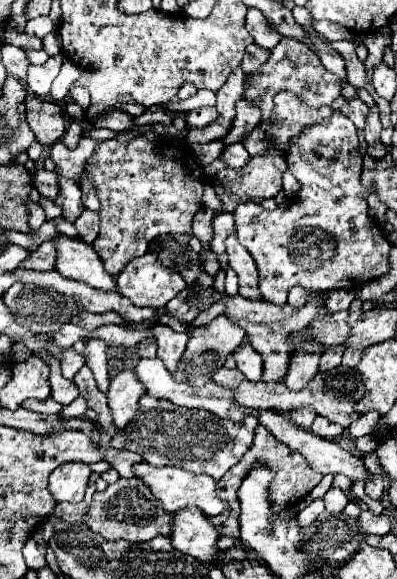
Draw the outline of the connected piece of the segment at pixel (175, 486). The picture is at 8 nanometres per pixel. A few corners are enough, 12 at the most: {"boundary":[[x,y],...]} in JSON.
{"boundary":[[136,464],[168,512],[196,506],[208,516],[226,508],[208,474]]}

